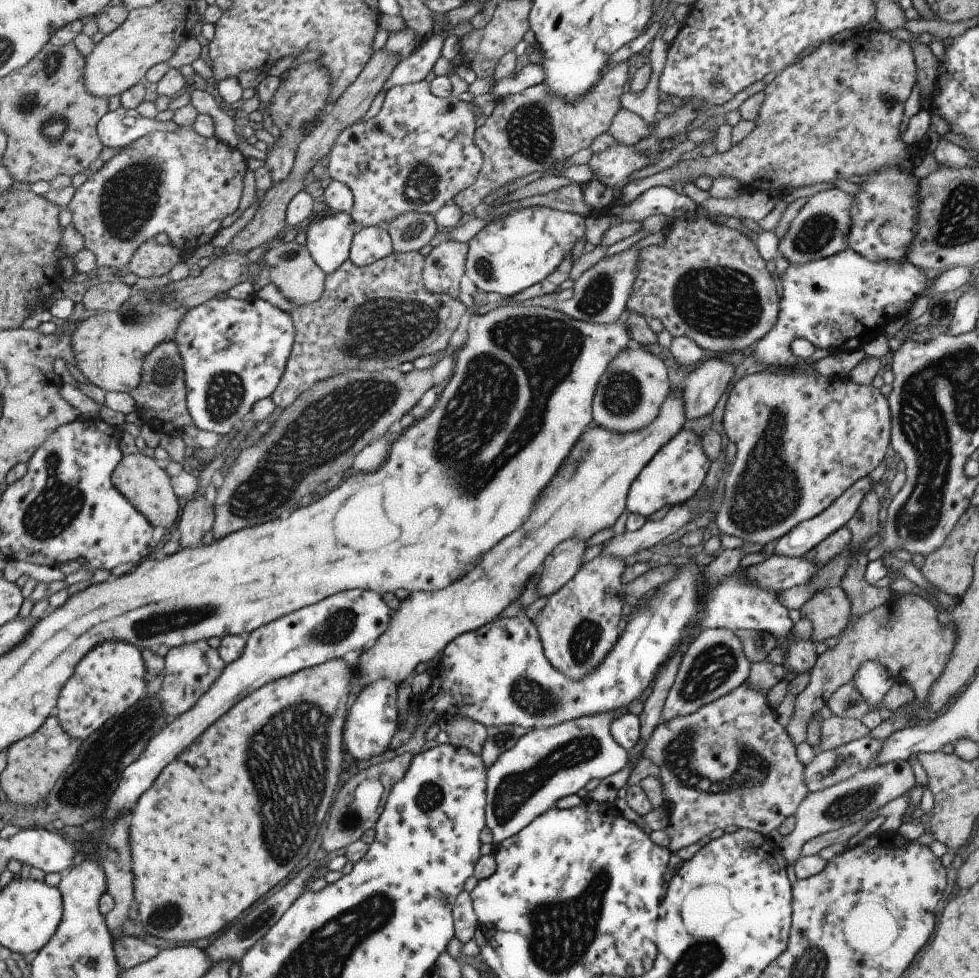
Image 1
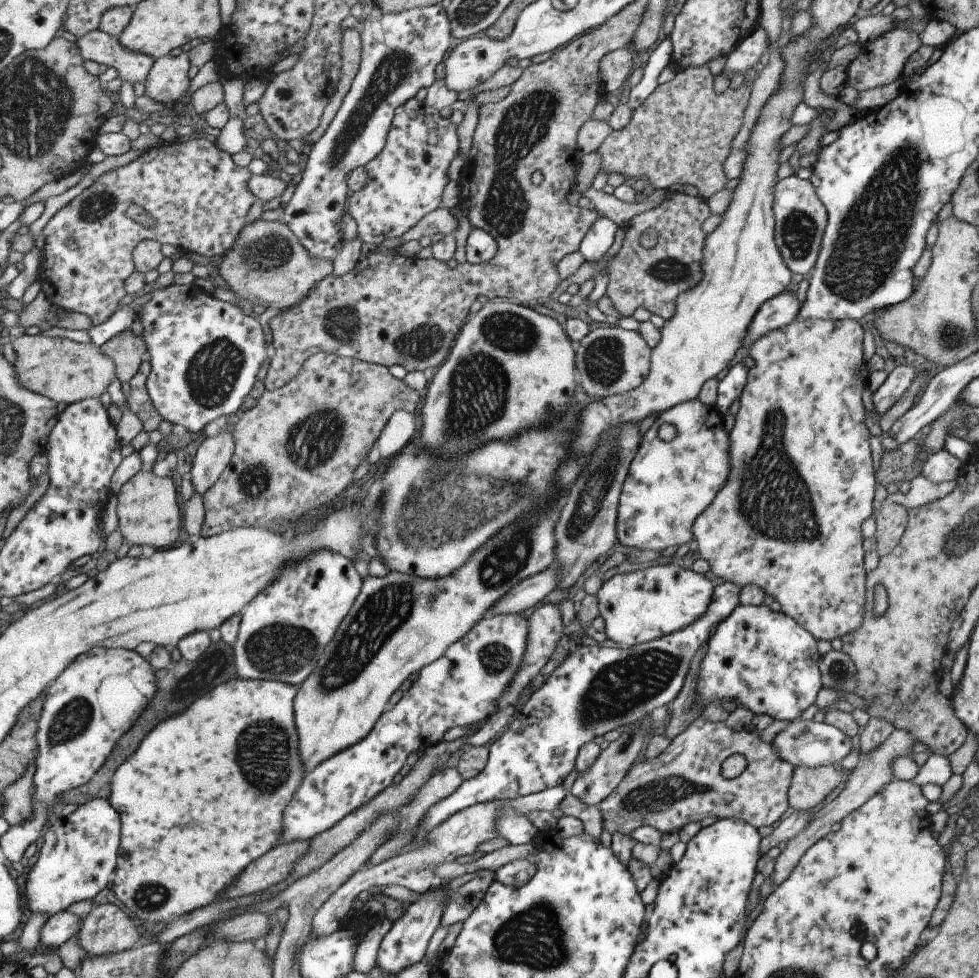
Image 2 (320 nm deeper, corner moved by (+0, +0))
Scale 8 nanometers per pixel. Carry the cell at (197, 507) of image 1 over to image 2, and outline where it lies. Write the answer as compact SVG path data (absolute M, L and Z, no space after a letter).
M221 431L201 441L187 473L195 491L202 495L215 482L233 451L234 440L228 431Z

